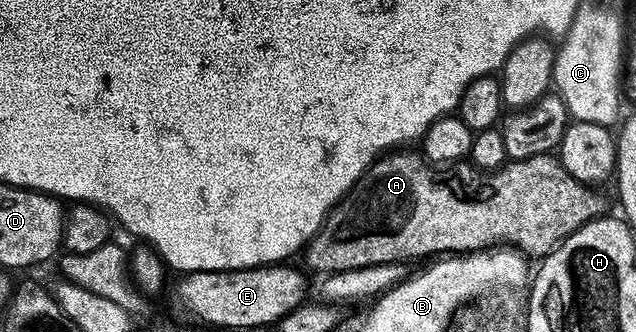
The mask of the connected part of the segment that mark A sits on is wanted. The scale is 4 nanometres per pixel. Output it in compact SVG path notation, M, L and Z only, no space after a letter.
M385 153L380 156L373 164L368 167L359 177L357 184L348 191L335 206L329 210L317 234L309 240L304 248L305 255L304 266L310 272L319 271L317 273L330 273L336 271L363 269L365 266L383 265L387 262L397 262L408 264L411 259L423 259L427 255L429 257L441 257L446 253L468 253L470 251L483 251L492 249L498 245L508 245L521 252L526 257L544 257L550 255L551 252L560 245L564 239L571 233L575 233L585 223L590 223L592 219L600 219L606 214L605 199L600 195L598 188L593 185L581 183L575 177L571 177L571 173L567 173L567 169L560 161L558 161L551 153L537 154L535 157L527 159L519 159L516 161L506 162L505 166L498 168L492 172L477 187L474 195L469 195L469 191L457 179L448 179L445 175L433 175L434 168L430 166L424 155L414 153L414 155L401 155L405 153Z

